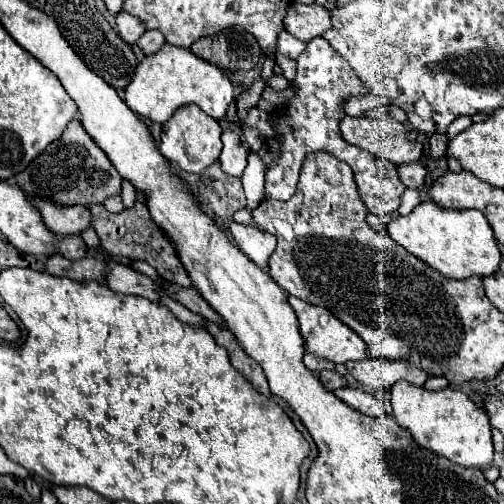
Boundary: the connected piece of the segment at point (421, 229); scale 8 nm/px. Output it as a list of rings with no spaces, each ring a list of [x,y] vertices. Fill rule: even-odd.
[[[432,202],[418,204],[408,216],[400,216],[388,224],[392,240],[410,254],[438,270],[446,278],[464,280],[470,276],[494,276],[500,270],[500,248],[492,228],[478,210],[444,210]]]

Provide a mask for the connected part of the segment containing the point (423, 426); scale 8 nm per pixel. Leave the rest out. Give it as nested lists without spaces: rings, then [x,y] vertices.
[[[404,380],[396,382],[390,388],[392,394],[392,416],[400,424],[400,428],[408,430],[414,442],[420,448],[434,452],[436,456],[444,456],[450,462],[464,466],[464,468],[488,468],[492,464],[492,434],[488,414],[478,408],[464,392],[454,388],[444,390],[424,390],[412,386]]]

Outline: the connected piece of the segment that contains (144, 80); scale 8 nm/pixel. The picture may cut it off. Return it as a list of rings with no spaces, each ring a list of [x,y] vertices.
[[[166,44],[160,52],[146,56],[138,64],[136,74],[124,90],[124,100],[132,112],[158,124],[166,124],[174,110],[188,102],[198,104],[206,114],[220,120],[226,116],[228,106],[234,100],[234,88],[224,80],[224,72],[216,64],[212,66],[206,60],[200,60],[186,48]]]

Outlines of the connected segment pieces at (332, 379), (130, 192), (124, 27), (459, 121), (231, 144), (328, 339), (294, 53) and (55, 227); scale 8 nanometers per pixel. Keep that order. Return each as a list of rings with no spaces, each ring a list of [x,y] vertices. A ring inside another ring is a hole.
[[[322,372],[320,374],[320,382],[322,382],[322,386],[328,390],[328,392],[334,392],[334,390],[338,390],[338,388],[346,388],[348,384],[346,384],[346,378],[342,378],[338,372]]]
[[[124,180],[124,182],[122,182],[122,194],[120,194],[120,196],[122,196],[122,201],[126,208],[131,208],[134,206],[137,199],[135,194],[136,190],[132,188],[126,180]]]
[[[124,10],[118,12],[118,16],[116,16],[116,26],[118,26],[120,38],[122,38],[124,42],[128,42],[128,44],[136,44],[138,38],[146,32],[146,26],[144,26],[136,16],[132,16],[132,14],[124,12]]]
[[[460,116],[460,118],[456,118],[456,120],[454,120],[454,122],[448,126],[448,132],[446,132],[446,136],[448,136],[448,138],[452,138],[452,136],[460,134],[462,130],[466,130],[470,124],[472,124],[470,116]]]
[[[224,130],[222,134],[222,154],[220,154],[220,164],[224,172],[232,176],[242,176],[246,164],[248,164],[248,150],[242,144],[242,138],[234,130]]]
[[[288,296],[288,302],[300,320],[300,334],[304,338],[306,352],[320,356],[320,358],[326,358],[334,364],[344,364],[348,360],[364,360],[366,358],[366,344],[356,336],[356,332],[348,330],[348,326],[342,324],[336,316],[332,316],[326,308],[312,306],[296,296]]]
[[[286,30],[278,36],[278,52],[284,54],[284,56],[288,56],[288,58],[296,60],[304,52],[304,48],[306,48],[306,44],[300,42],[300,40],[296,40],[294,36],[290,36]]]
[[[36,198],[32,200],[32,204],[40,208],[44,222],[48,222],[48,228],[52,228],[52,232],[56,232],[58,236],[74,236],[92,228],[92,214],[86,206],[58,208],[56,204],[48,204],[46,200]]]

